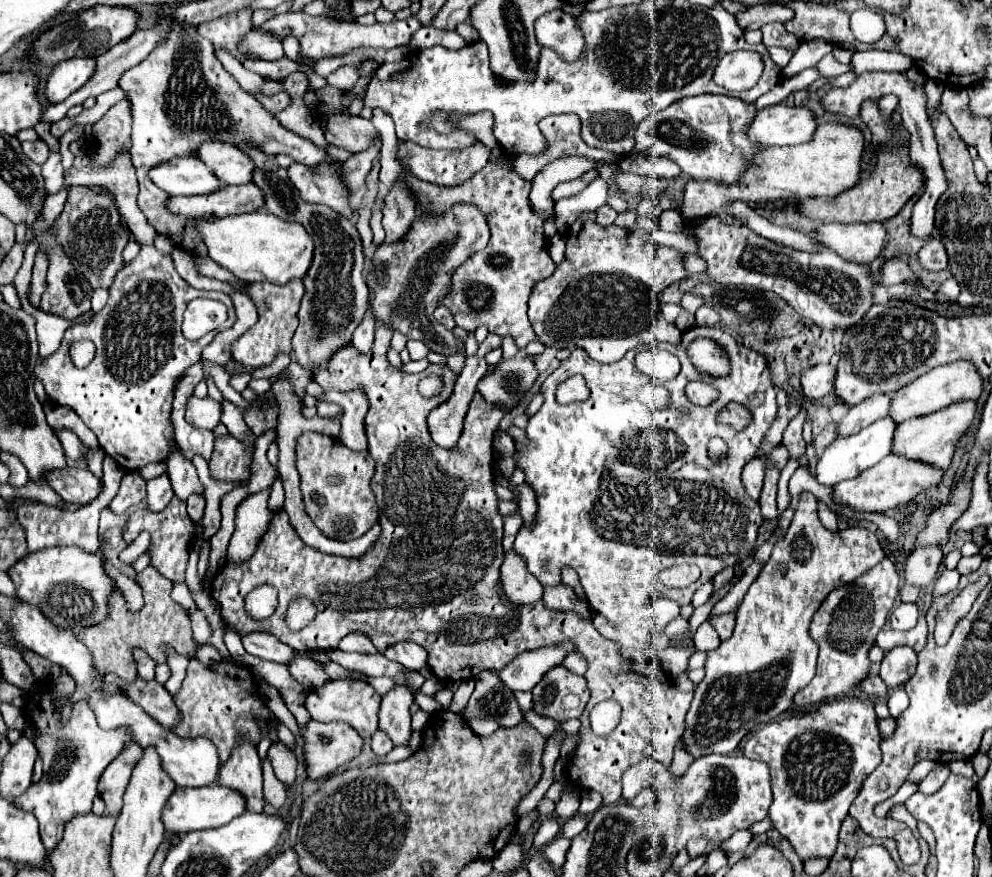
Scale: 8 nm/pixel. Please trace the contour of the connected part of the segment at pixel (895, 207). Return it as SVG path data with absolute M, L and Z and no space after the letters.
M891 145L891 147L883 147L883 153L879 155L877 165L867 179L861 179L855 187L843 191L837 197L815 197L805 203L799 203L799 211L805 217L811 217L821 223L885 221L895 217L903 209L903 205L923 187L923 183L925 183L925 175L919 169L919 165L915 165L899 145Z

